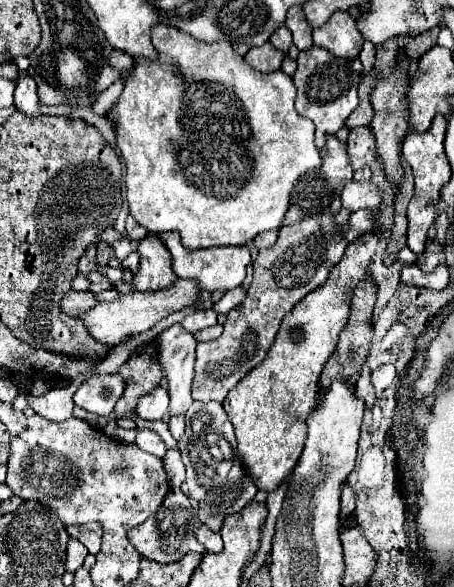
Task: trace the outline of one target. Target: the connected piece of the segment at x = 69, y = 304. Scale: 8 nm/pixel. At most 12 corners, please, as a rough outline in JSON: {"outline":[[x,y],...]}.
{"outline":[[69,291],[61,299],[61,311],[91,309],[97,299],[91,291]]}

